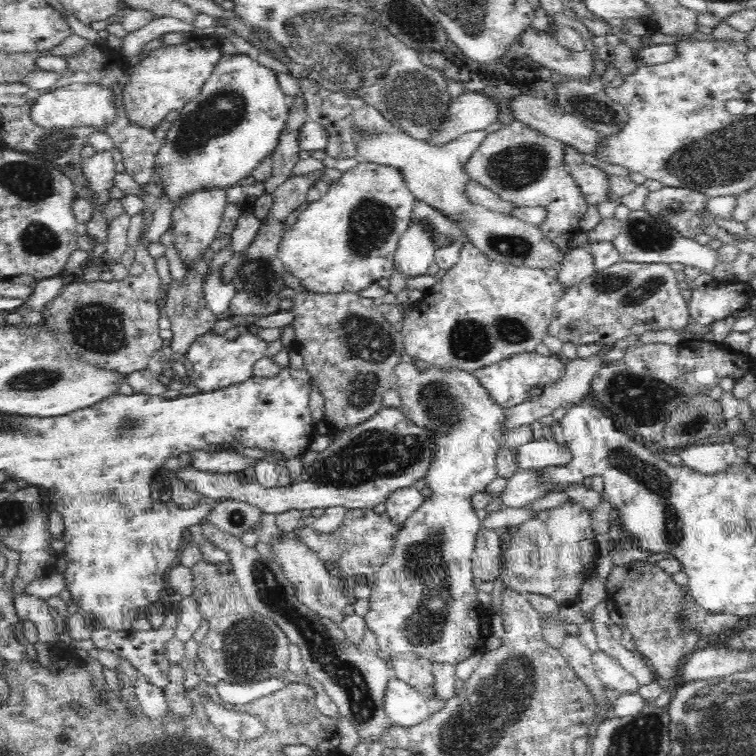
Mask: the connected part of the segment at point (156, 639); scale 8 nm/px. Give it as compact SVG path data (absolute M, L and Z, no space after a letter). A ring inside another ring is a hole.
M166 596L163 597L162 602L165 608L166 618L158 629L151 630L151 632L136 632L132 628L127 631L114 631L105 628L93 629L91 639L95 648L111 650L119 658L122 658L122 660L128 660L142 676L145 676L150 684L164 690L170 682L168 680L168 672L171 664L166 656L164 643L174 637L177 613L175 605Z

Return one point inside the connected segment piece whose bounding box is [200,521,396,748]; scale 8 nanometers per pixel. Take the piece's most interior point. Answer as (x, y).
(356, 682)

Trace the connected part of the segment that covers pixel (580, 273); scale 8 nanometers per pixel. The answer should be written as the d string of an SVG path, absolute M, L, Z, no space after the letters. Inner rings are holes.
M588 244L577 248L570 248L565 254L565 258L557 267L558 286L565 293L568 289L574 288L576 284L584 282L594 271L593 258L588 252Z

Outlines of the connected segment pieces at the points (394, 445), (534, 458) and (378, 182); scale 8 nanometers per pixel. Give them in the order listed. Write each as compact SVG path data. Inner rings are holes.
M381 408L370 420L341 434L328 448L318 452L313 463L316 468L314 473L286 486L264 488L246 479L242 472L222 475L190 464L178 470L160 467L153 479L158 484L164 484L166 480L175 478L204 499L215 502L225 498L248 501L258 505L266 514L280 515L288 510L312 510L334 505L373 509L380 502L385 502L394 491L410 487L423 478L432 456L434 441L428 430L415 426L399 408Z
M546 436L533 439L519 448L518 463L520 468L560 468L568 466L574 456L567 444L558 444Z
M369 162L356 164L350 170L342 172L342 176L338 180L330 181L328 192L320 200L307 203L306 209L301 211L297 216L298 221L288 227L284 232L284 240L280 244L278 256L284 265L284 269L298 278L302 288L305 288L308 292L320 294L358 293L371 284L374 284L374 282L386 282L388 280L391 275L391 268L395 264L395 252L398 250L400 239L404 236L404 232L410 228L412 211L416 202L417 198L408 189L408 185L406 185L404 171L396 167L396 165Z

